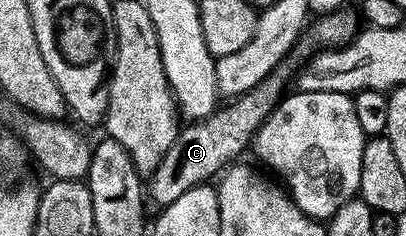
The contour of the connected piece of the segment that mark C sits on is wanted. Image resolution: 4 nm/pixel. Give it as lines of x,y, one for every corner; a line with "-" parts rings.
276,74
269,76
245,96
237,96
225,103
228,104
225,108
224,105
217,107
212,115
181,127
170,150
166,150
162,162
158,162
146,184
147,199
151,203
153,200
157,209
170,206
170,202
174,202
174,198
179,198
181,194
186,194
186,190
211,181
212,175
215,177
221,170
227,169
239,157
236,155
251,145
252,137
262,126
264,119
282,99
278,77

